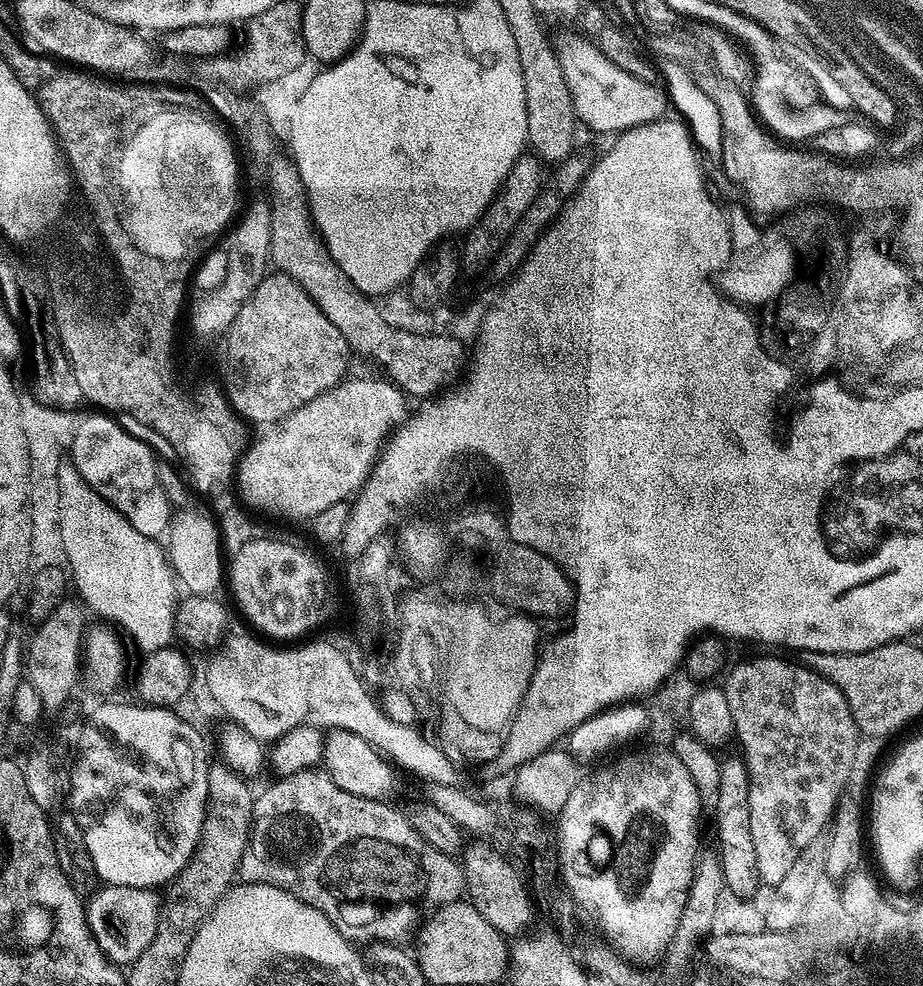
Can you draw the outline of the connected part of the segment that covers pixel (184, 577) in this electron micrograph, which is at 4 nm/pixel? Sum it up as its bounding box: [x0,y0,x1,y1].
[166,506,224,596]

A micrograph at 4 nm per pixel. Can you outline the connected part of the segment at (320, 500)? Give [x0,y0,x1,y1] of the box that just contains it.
[236,378,406,522]

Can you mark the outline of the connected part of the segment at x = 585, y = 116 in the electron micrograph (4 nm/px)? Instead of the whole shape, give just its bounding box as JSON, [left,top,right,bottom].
[555,34,670,134]

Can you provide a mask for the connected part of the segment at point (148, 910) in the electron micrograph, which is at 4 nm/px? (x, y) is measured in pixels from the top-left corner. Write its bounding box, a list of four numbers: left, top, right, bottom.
[86,884,161,966]

